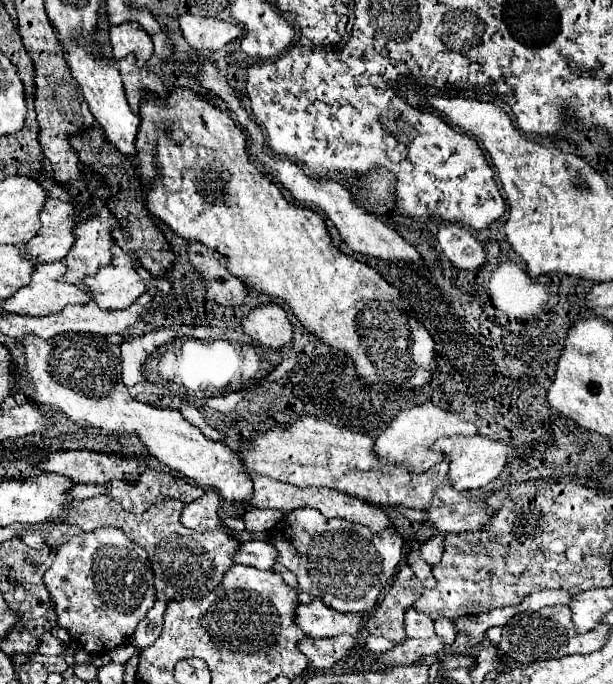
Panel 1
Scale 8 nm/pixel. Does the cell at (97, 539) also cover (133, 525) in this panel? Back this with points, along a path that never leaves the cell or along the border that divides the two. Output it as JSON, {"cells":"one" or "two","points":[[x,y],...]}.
{"cells":"two","points":[[84,532],[91,532],[99,527],[118,527],[126,533],[130,540],[142,546],[148,553],[151,571],[155,574],[157,601]]}

